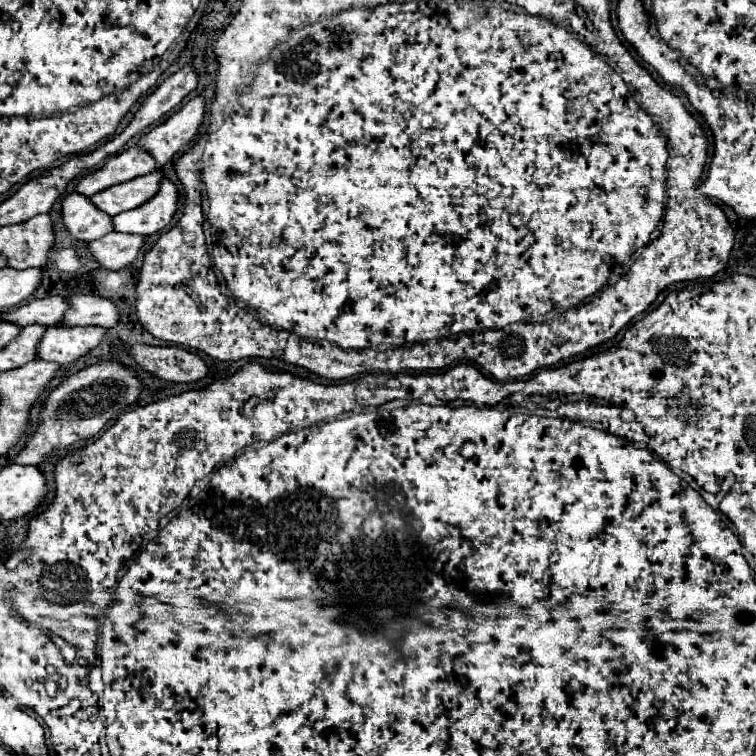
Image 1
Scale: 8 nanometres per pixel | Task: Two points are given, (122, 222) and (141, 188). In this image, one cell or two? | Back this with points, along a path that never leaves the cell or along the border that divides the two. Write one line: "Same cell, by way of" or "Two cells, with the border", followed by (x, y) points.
Two cells, with the border (112, 217), (146, 203), (152, 196), (156, 195), (163, 179), (166, 179)

